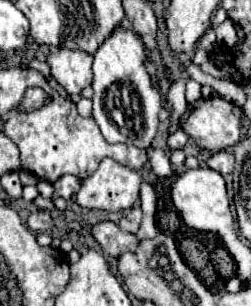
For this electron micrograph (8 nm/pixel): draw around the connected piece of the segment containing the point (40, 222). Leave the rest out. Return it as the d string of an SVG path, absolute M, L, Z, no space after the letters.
M35 210L35 212L31 212L27 224L35 232L47 232L47 230L53 228L53 218L47 210Z

